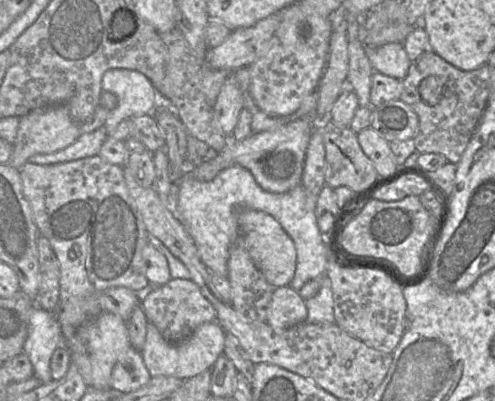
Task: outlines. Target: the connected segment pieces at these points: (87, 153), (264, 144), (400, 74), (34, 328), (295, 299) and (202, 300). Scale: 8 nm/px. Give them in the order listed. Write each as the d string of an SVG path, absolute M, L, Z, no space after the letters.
M102 126L90 133L81 134L74 143L63 149L52 153L35 154L29 158L28 162L49 165L87 158L98 154L107 137L106 130Z
M298 119L275 130L251 133L240 141L230 142L222 151L191 167L188 172L199 181L208 181L223 169L240 165L251 172L263 190L286 193L301 184L306 150L312 132L313 122L310 119Z
M392 42L377 47L365 47L375 72L402 80L408 73L409 60L402 43Z
M34 304L30 311L28 336L23 351L33 366L33 376L41 384L53 380L50 360L54 350L64 343L56 311L49 312Z
M291 286L274 290L266 311L266 323L273 328L288 329L305 322L307 308L304 300Z
M170 279L165 285L150 291L141 302L147 322L152 323L163 338L172 344L186 340L200 325L216 321L216 311L212 304L203 296L200 288L191 279Z

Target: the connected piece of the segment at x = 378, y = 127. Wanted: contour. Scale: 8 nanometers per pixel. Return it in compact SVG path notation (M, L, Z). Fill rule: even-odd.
M399 99L383 103L372 111L370 127L389 143L413 139L418 126L417 114Z

